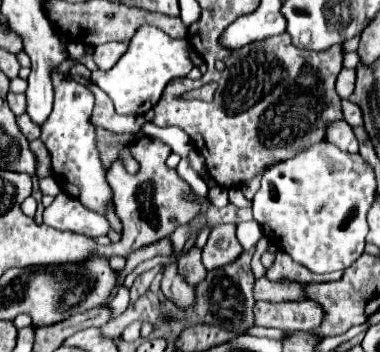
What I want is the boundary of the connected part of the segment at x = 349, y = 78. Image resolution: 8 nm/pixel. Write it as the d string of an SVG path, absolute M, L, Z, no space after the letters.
M341 69L337 83L335 83L335 89L337 89L341 99L349 99L349 95L355 89L355 71L353 69Z

